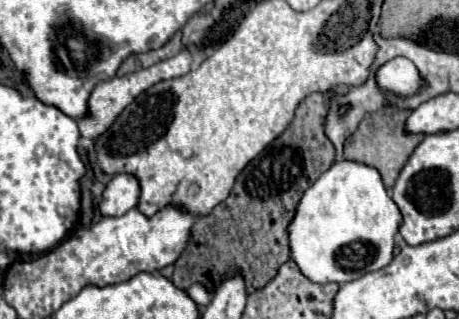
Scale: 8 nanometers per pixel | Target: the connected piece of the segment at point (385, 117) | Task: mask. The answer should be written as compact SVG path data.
M383 107L381 111L375 111L371 117L365 117L359 123L359 129L345 141L343 157L347 161L357 161L357 163L367 163L369 167L375 167L381 173L383 185L387 189L393 187L399 171L407 163L409 155L413 149L423 141L423 135L407 135L403 125L407 119L409 111L397 111L393 107Z

